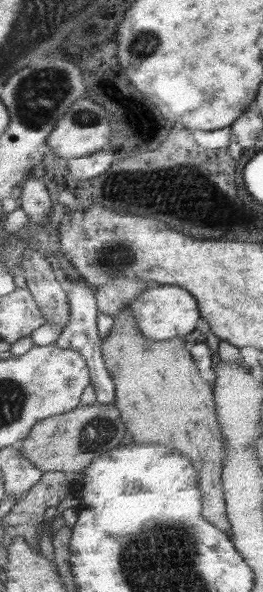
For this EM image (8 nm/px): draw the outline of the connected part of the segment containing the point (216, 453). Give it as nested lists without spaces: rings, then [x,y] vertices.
[[[128,305],[114,316],[113,326],[103,339],[103,356],[117,387],[115,404],[134,442],[175,447],[190,456],[201,479],[206,519],[231,537],[223,483],[226,436],[218,423],[213,385],[197,366],[190,343],[182,336],[166,341],[147,338]]]

